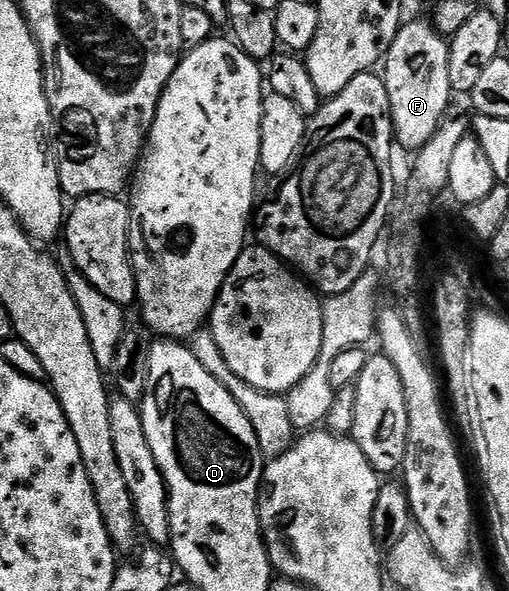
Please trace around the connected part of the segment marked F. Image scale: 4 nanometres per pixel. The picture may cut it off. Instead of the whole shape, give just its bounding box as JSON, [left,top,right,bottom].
[382,19,454,150]

